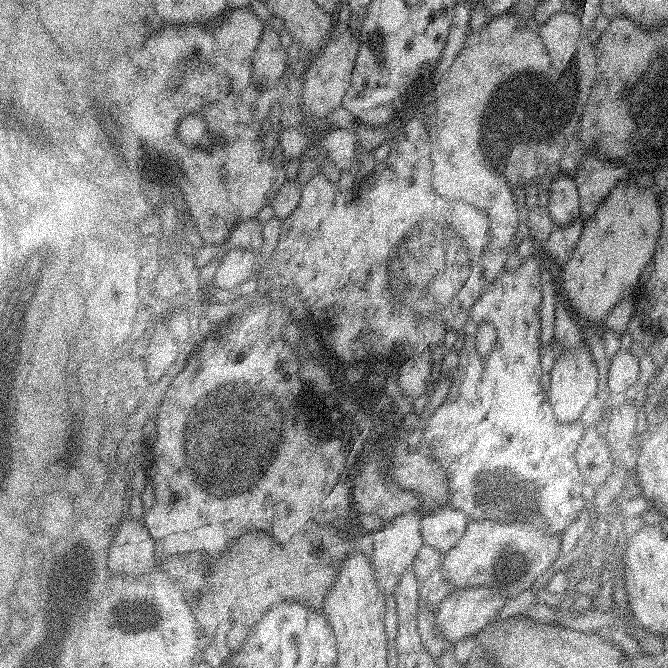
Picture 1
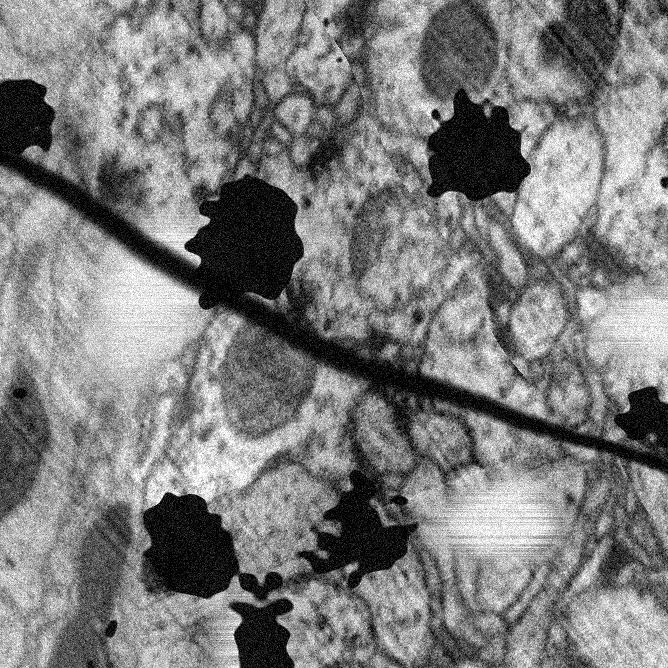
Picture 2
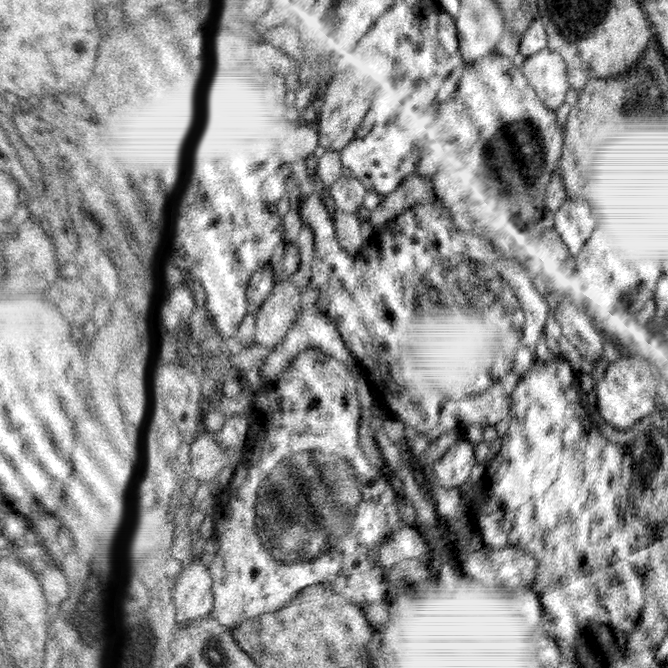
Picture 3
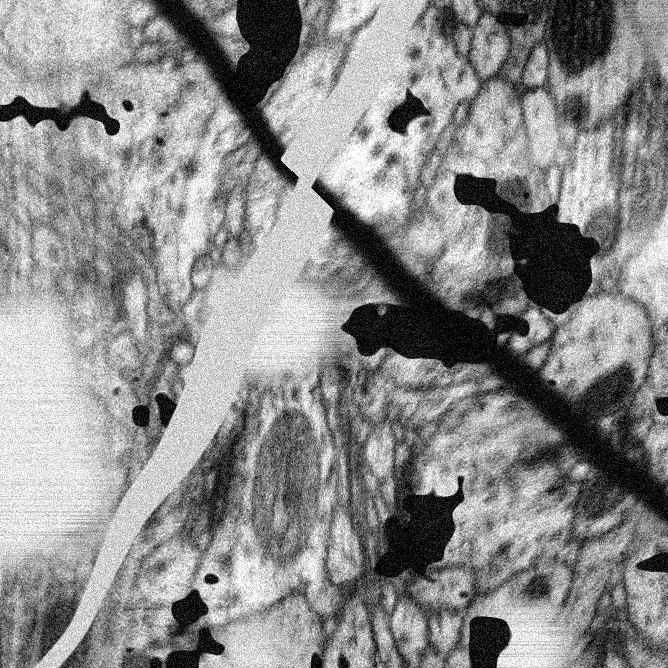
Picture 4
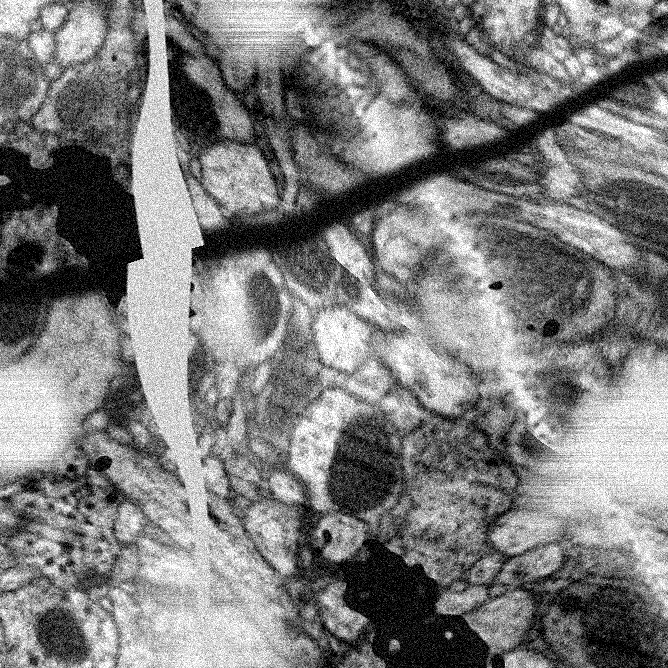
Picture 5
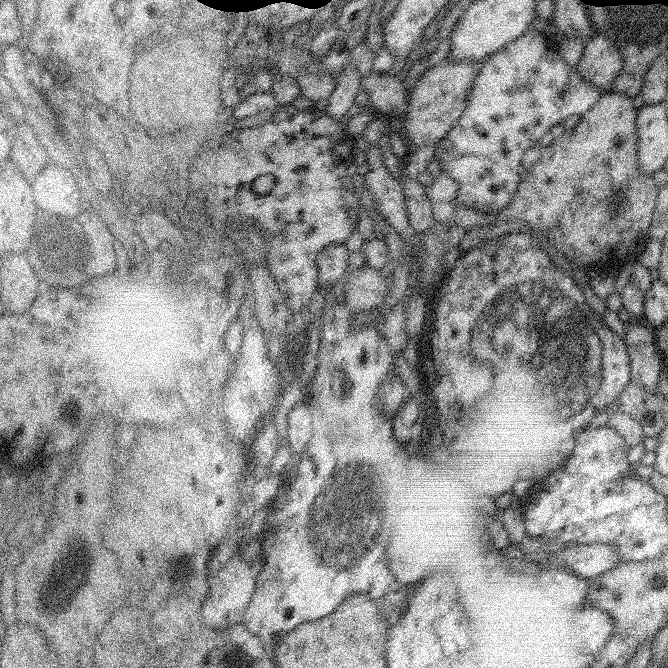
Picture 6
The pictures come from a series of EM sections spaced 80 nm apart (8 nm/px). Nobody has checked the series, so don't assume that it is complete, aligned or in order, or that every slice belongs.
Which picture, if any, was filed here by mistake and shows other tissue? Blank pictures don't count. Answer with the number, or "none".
5

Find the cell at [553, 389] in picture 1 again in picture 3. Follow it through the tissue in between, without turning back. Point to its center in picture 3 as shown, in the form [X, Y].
[629, 393]

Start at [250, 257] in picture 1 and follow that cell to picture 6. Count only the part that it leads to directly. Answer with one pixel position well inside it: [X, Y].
[368, 288]

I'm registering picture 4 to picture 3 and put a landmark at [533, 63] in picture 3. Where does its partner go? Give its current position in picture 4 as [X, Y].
[534, 100]

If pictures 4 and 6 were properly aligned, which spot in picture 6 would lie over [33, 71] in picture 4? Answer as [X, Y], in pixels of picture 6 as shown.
[156, 138]

